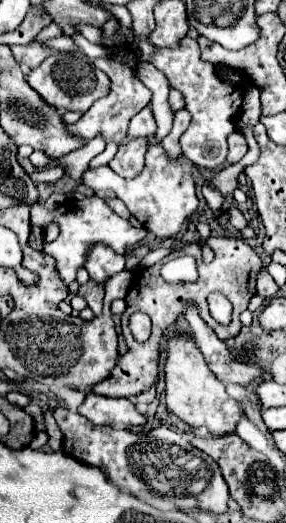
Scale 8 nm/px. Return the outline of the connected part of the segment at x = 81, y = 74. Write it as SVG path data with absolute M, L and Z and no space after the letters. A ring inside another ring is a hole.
M59 52L55 56L45 58L39 64L39 68L35 68L27 74L27 82L43 96L43 100L47 104L55 106L59 112L65 112L65 110L87 112L95 100L109 94L107 74L95 66L91 70L91 60L83 52L75 52L75 54Z

